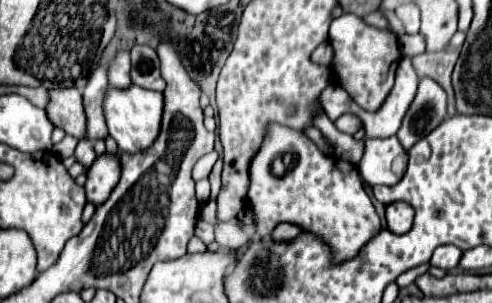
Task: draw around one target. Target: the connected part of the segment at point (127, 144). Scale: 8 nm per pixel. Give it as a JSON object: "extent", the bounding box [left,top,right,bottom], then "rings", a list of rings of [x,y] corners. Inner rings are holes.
{"extent":[104,86,162,154],"rings":[[[128,86],[128,90],[108,88],[104,94],[104,118],[108,124],[110,136],[116,140],[118,150],[134,154],[146,150],[160,132],[160,116],[162,116],[162,92],[152,92],[140,86]]]}

